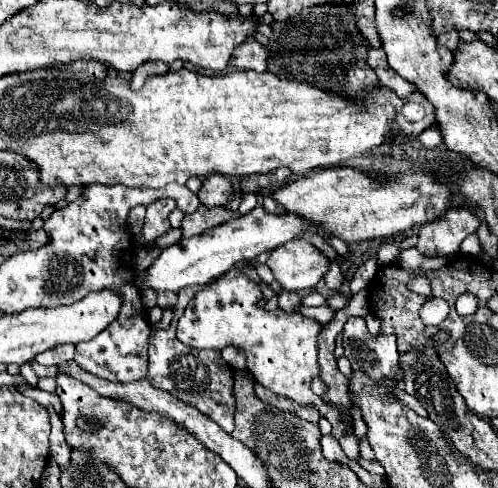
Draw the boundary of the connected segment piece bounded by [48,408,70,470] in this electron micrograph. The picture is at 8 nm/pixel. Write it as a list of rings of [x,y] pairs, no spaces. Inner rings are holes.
[[[48,408],[50,412],[50,424],[52,424],[52,434],[50,434],[50,458],[60,466],[60,470],[68,468],[70,462],[70,448],[64,442],[64,434],[62,434],[62,420],[60,416],[54,412],[54,408]]]

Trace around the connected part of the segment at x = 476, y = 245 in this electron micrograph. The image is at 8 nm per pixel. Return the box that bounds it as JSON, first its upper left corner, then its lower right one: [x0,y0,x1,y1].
[460,233,482,255]

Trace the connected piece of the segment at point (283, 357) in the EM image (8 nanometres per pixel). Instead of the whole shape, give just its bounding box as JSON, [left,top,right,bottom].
[178,270,342,438]

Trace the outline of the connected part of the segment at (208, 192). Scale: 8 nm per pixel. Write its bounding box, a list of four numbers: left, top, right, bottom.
[198,176,234,206]

